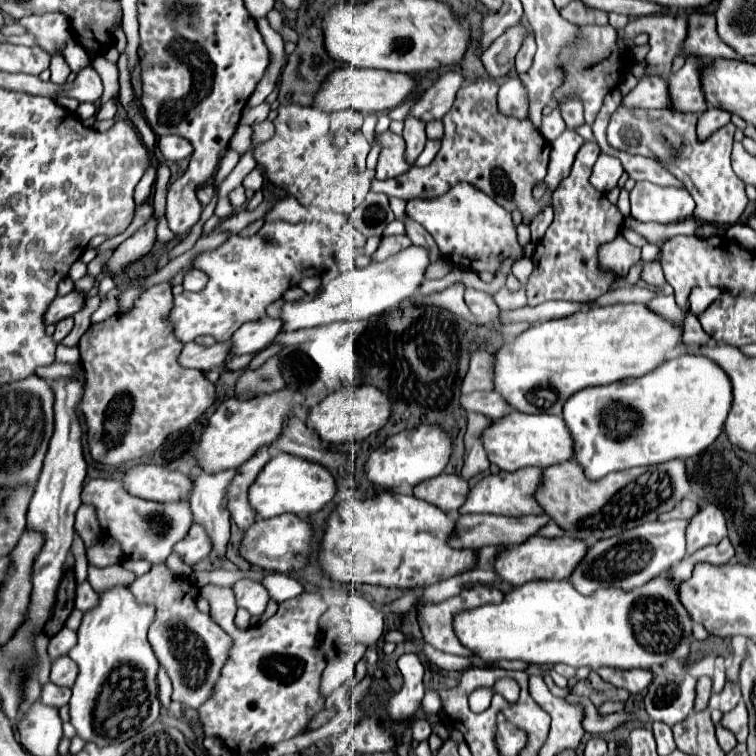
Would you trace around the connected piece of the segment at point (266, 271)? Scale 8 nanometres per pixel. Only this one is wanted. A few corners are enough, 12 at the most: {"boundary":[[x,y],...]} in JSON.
{"boundary":[[268,221],[194,267],[174,299],[184,343],[228,341],[334,261],[326,225]]}

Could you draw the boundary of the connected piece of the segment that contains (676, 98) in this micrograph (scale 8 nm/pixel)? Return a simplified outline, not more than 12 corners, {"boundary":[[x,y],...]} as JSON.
{"boundary":[[698,59],[668,75],[672,109],[702,113]]}

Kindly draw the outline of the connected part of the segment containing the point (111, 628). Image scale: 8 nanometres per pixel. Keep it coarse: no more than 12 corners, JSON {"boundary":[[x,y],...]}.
{"boundary":[[100,593],[68,657],[70,723],[98,747],[160,717],[154,609]]}

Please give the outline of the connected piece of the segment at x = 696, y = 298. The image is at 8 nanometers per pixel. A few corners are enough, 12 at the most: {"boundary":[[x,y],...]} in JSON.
{"boundary":[[692,289],[690,313],[700,315],[722,289]]}

